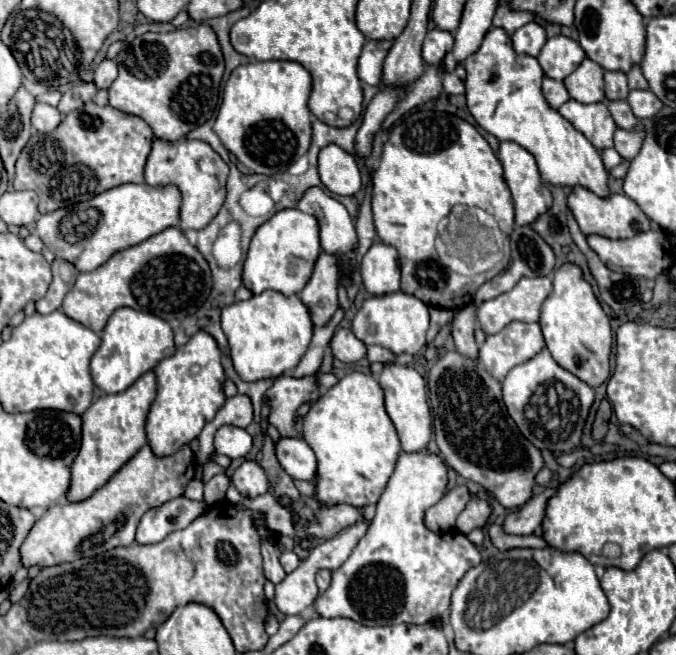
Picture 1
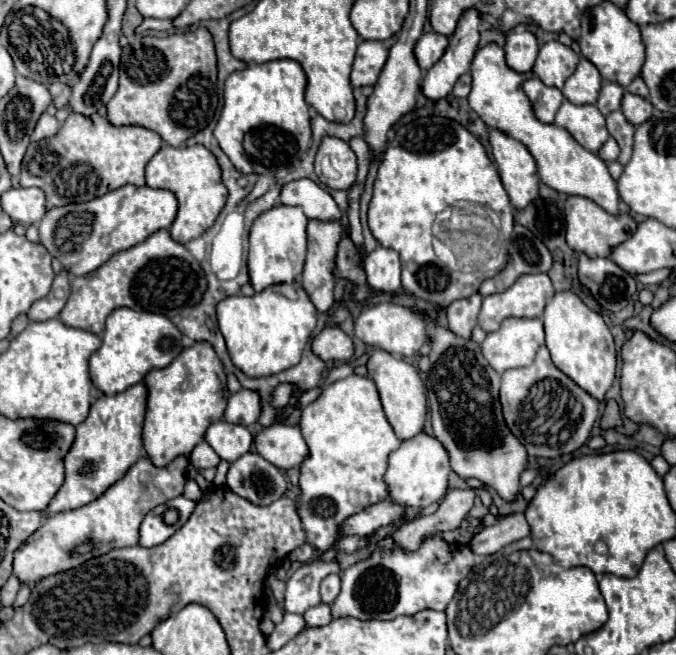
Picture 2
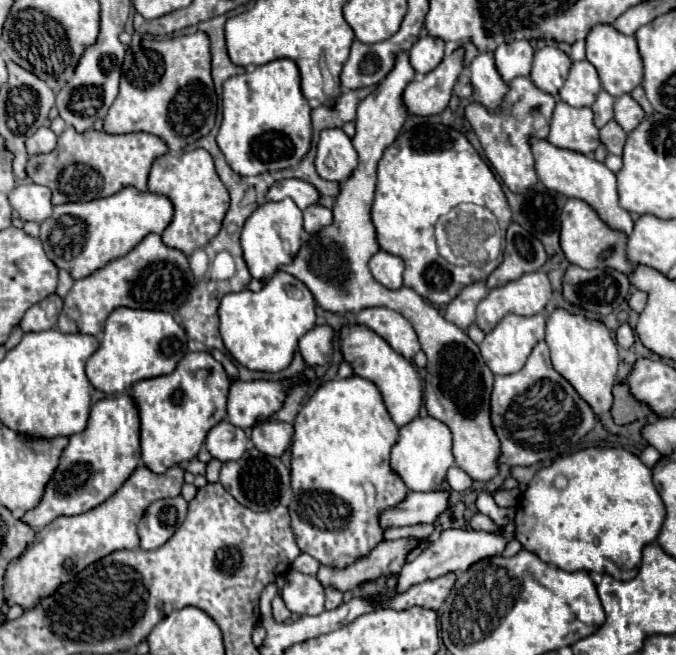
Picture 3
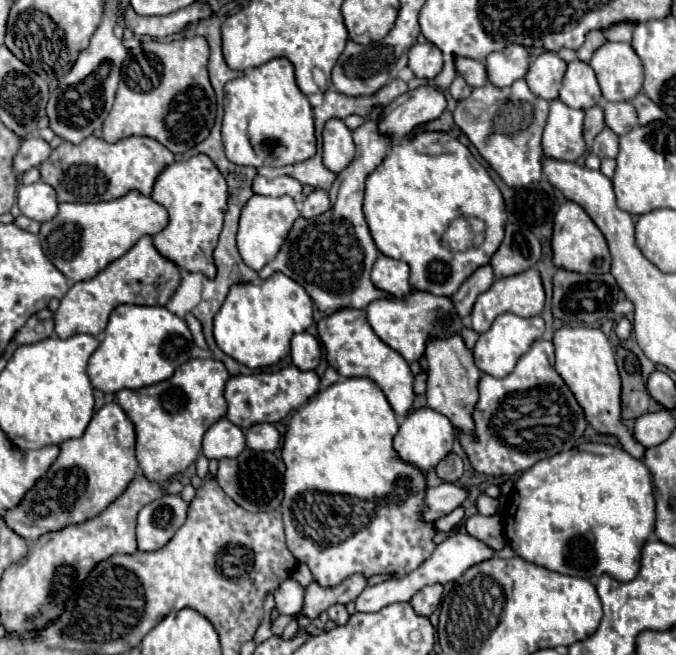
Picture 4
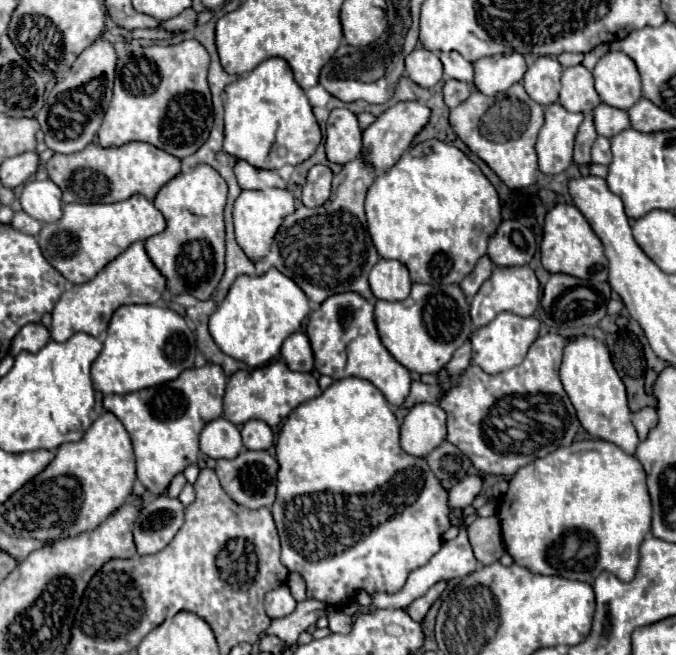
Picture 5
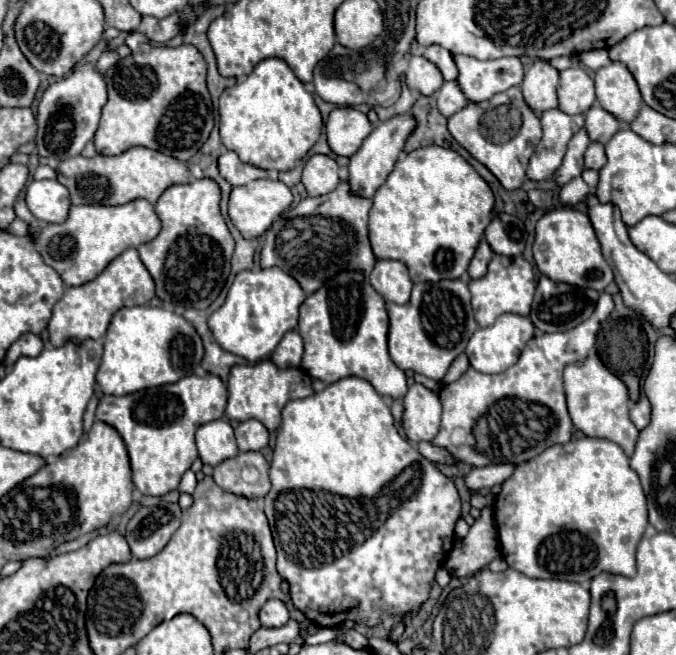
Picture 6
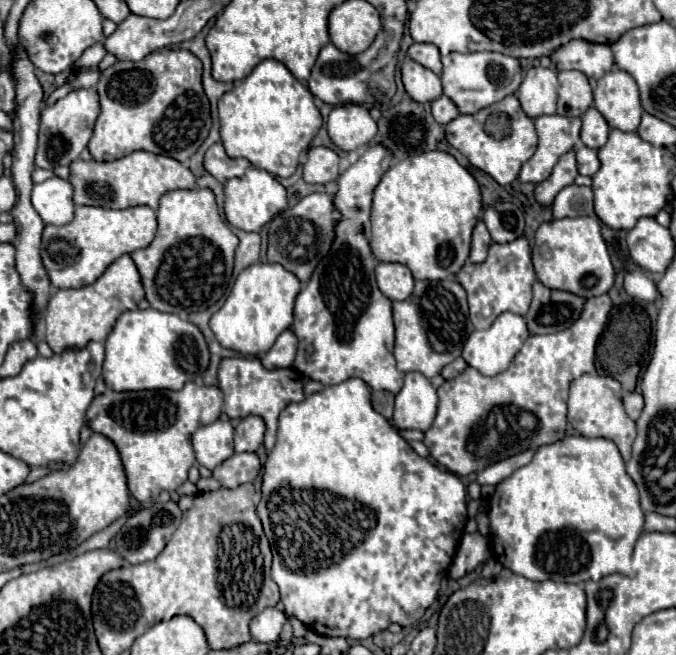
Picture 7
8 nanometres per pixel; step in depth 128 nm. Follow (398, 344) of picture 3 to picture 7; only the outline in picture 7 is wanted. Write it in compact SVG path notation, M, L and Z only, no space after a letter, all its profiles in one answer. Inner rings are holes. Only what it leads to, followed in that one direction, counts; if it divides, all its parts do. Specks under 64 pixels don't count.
M456 278L416 282L412 296L394 302L392 310L396 326L394 358L400 372L420 372L426 378L434 378L446 364L454 362L462 354L464 342L474 330L468 316L466 290Z

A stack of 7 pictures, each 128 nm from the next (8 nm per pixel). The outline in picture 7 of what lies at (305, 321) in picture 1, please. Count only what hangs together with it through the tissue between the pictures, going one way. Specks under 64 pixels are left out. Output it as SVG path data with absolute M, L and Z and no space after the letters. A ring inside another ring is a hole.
M252 264L242 270L228 294L224 306L210 318L210 328L216 340L234 352L244 356L258 356L268 352L276 338L290 328L294 300L302 290L302 282L282 268L280 264Z

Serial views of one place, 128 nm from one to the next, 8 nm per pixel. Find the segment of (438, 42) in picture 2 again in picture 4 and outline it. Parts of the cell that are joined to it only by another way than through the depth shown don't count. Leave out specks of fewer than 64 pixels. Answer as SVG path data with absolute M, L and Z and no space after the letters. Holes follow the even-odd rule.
M430 42L414 44L408 52L408 68L422 80L434 80L442 70L442 52Z

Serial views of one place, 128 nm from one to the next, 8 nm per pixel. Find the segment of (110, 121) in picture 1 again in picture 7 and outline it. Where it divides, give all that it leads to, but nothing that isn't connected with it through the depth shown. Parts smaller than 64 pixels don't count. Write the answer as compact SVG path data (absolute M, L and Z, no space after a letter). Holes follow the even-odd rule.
M132 152L124 158L112 162L98 162L98 160L74 160L70 164L70 178L68 182L74 188L74 204L88 204L100 208L130 208L146 204L152 210L158 210L158 200L164 192L186 188L196 188L194 174L178 160L170 156L160 156L152 152Z

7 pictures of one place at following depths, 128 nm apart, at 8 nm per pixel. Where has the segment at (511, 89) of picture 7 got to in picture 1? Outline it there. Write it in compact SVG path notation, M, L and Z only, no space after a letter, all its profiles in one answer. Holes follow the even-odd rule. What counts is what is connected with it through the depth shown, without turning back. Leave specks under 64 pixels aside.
M528 22L512 34L512 44L516 52L538 56L546 42L546 30L538 22Z

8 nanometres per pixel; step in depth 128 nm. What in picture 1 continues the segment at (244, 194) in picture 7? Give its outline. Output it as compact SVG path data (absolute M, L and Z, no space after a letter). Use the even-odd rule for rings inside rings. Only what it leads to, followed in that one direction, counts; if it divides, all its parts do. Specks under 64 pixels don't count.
M280 210L268 222L264 222L252 236L244 270L242 284L252 292L276 290L284 296L298 294L312 276L314 264L320 256L320 226L318 220L302 210Z

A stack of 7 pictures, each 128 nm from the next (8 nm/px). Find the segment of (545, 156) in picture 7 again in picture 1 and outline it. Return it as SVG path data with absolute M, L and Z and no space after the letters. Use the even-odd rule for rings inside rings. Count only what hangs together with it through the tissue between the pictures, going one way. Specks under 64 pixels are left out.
M568 100L564 106L558 108L558 112L574 124L576 130L580 130L596 150L612 148L612 136L618 128L614 118L610 116L610 110L604 102L596 104L580 104L576 100Z

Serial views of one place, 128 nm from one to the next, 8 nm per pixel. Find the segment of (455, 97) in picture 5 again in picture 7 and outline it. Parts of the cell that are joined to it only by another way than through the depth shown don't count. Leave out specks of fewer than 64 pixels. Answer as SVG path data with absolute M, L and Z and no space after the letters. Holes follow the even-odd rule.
M442 94L440 98L436 98L436 100L432 102L432 116L436 116L436 122L440 122L440 124L452 122L458 114L460 114L460 112L458 112L456 104L454 104L446 94Z

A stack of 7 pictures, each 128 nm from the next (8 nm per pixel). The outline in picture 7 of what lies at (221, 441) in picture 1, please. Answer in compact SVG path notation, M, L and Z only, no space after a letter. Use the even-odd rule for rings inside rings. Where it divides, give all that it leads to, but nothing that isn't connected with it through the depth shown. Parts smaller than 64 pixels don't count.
M218 418L212 424L200 426L192 434L192 444L196 452L196 460L200 466L206 466L208 470L214 470L218 464L228 460L234 454L234 442L232 442L234 428L224 418Z

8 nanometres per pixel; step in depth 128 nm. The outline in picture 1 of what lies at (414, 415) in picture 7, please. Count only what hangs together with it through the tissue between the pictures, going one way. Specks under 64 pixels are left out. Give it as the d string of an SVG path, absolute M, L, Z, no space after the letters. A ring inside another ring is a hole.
M400 452L396 470L394 470L394 474L392 474L390 480L388 480L388 486L386 486L384 494L382 494L380 500L378 500L376 516L374 516L372 524L370 524L366 536L356 544L356 548L352 550L352 554L348 556L348 560L346 560L340 568L332 570L332 582L330 582L328 590L322 592L322 594L314 600L314 604L312 604L314 610L316 610L320 616L324 616L324 618L338 618L338 616L342 616L342 618L350 618L350 620L354 620L354 622L360 622L360 624L364 624L364 626L386 626L386 624L400 624L400 622L426 624L432 616L436 616L436 612L448 612L448 608L450 608L450 598L452 598L452 592L454 592L456 584L464 578L464 574L466 574L472 566L478 566L482 560L480 560L478 548L472 546L472 542L470 542L466 536L458 536L458 542L456 542L456 538L454 538L454 540L452 540L450 536L444 538L444 536L440 536L440 534L436 534L436 532L432 532L432 530L428 530L428 528L424 526L424 522L422 522L422 520L424 520L424 512L426 512L432 504L436 504L436 500L440 500L440 496L444 496L446 484L448 484L446 466L444 466L444 462L442 462L440 456L430 454L430 452L414 452L414 454Z

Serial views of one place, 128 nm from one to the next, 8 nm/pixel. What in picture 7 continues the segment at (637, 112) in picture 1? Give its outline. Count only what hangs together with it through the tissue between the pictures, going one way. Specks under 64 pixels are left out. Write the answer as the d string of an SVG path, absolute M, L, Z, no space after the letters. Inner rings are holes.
M594 106L588 108L588 112L584 112L584 116L582 116L582 132L580 132L582 142L588 148L598 150L606 144L608 134L610 134L610 126L604 120L604 116Z

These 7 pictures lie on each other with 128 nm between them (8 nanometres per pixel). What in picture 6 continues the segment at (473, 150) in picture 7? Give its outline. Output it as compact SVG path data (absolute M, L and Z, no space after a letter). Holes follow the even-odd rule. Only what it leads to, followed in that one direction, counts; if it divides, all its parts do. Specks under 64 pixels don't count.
M512 86L486 102L468 102L448 118L448 130L478 162L482 162L506 190L516 190L526 180L528 160L540 142L540 118L524 102L520 86Z

